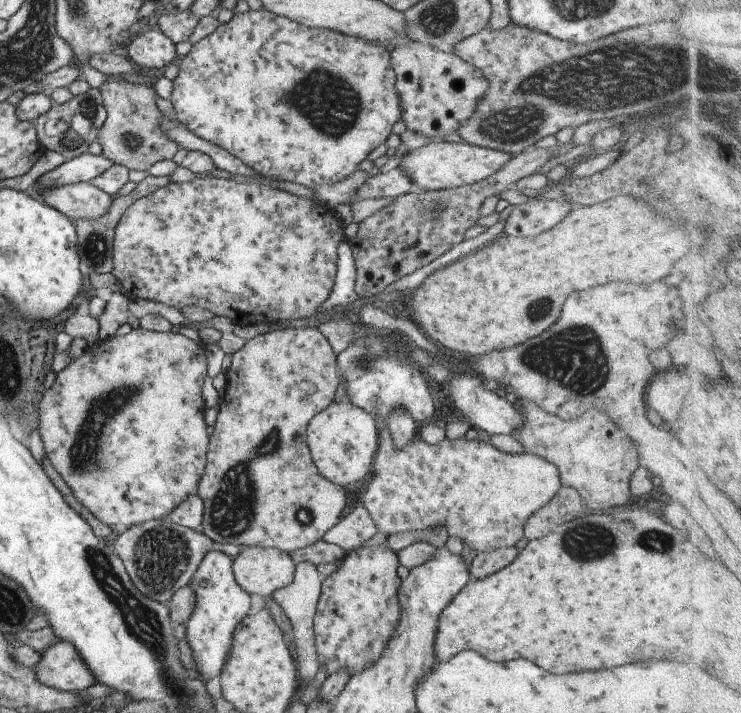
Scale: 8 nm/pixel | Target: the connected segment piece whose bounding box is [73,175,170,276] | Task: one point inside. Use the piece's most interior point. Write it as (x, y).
(94, 237)

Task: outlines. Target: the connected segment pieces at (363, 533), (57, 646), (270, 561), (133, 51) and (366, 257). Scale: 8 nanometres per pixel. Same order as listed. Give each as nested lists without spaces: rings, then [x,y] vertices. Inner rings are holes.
[[[359,504],[329,528],[322,536],[322,540],[349,552],[361,547],[361,544],[375,532],[376,528],[371,517],[365,507]]]
[[[55,641],[43,651],[32,666],[39,684],[61,692],[75,693],[95,684],[91,673],[80,662],[71,644]]]
[[[246,547],[233,558],[232,571],[235,582],[248,594],[269,596],[274,590],[287,586],[294,575],[294,562],[288,553],[279,549]]]
[[[157,28],[133,36],[124,47],[129,62],[141,69],[159,70],[178,59],[175,44]]]
[[[558,143],[553,149],[529,148],[527,152],[516,153],[499,170],[473,184],[435,189],[434,191],[409,190],[357,224],[349,234],[354,255],[354,291],[361,298],[371,298],[381,293],[389,284],[403,276],[427,266],[431,260],[447,252],[463,240],[463,232],[475,225],[479,218],[479,206],[485,198],[499,195],[512,188],[520,178],[532,175],[547,160],[571,147]]]

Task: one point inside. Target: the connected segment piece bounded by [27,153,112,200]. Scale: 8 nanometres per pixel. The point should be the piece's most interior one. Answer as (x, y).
(83, 168)

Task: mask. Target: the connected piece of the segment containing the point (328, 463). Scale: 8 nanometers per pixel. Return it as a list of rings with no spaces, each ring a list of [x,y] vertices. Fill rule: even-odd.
[[[347,400],[331,401],[307,423],[306,445],[318,473],[334,485],[351,489],[355,482],[366,480],[371,473],[372,458],[378,448],[376,424],[365,409]]]

